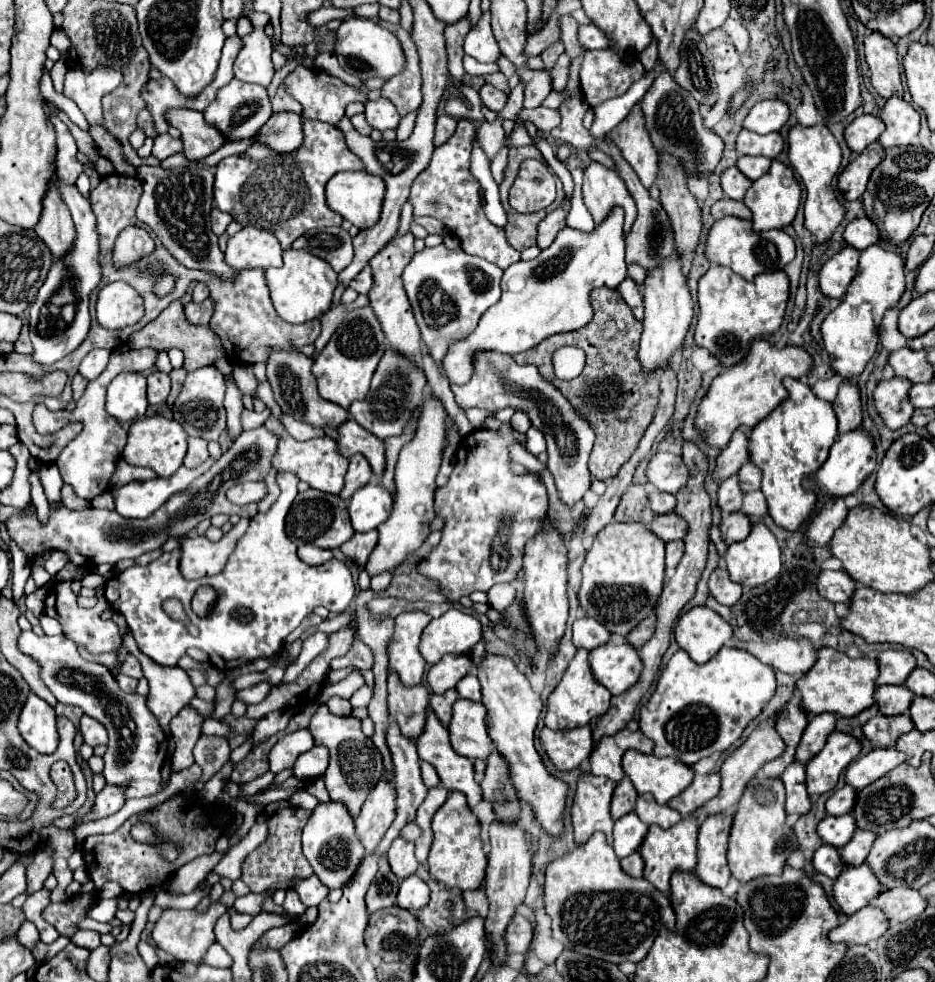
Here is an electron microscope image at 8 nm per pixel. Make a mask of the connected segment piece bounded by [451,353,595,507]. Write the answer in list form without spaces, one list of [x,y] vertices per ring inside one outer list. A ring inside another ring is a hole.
[[[479,353],[475,357],[475,371],[471,381],[467,385],[451,385],[451,391],[463,411],[471,407],[487,411],[513,407],[525,411],[531,419],[531,425],[541,429],[547,439],[547,469],[555,477],[559,499],[567,507],[573,507],[591,489],[587,459],[595,441],[595,431],[591,429],[587,417],[583,417],[551,383],[541,379],[535,365],[517,365],[509,355]]]

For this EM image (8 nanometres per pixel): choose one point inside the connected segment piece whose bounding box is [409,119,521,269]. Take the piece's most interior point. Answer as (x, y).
(446, 190)

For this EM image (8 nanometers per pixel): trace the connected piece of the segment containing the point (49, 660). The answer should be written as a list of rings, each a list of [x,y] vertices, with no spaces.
[[[23,631],[19,637],[19,649],[33,657],[41,665],[41,679],[59,703],[77,705],[89,717],[97,719],[109,731],[109,745],[105,759],[105,781],[127,785],[125,797],[149,797],[161,791],[161,765],[167,753],[167,739],[161,731],[155,715],[147,707],[147,697],[139,693],[125,693],[117,685],[113,673],[99,663],[85,661],[77,645],[65,635],[37,637],[33,631]]]

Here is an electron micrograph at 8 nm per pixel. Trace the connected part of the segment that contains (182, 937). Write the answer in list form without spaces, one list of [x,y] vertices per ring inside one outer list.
[[[213,899],[209,911],[205,913],[195,913],[195,911],[163,911],[159,921],[153,927],[153,939],[159,949],[167,951],[173,955],[177,963],[193,963],[201,965],[207,949],[215,943],[215,933],[213,933],[213,921],[217,921],[223,913],[227,911],[225,905],[221,905],[217,899]]]

